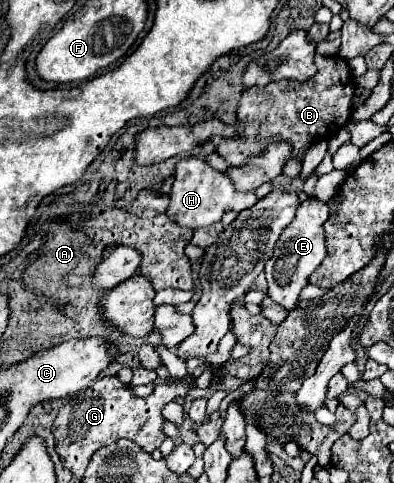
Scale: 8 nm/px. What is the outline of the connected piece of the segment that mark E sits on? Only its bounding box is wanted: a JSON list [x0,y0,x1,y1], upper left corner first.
[266,197,328,309]

